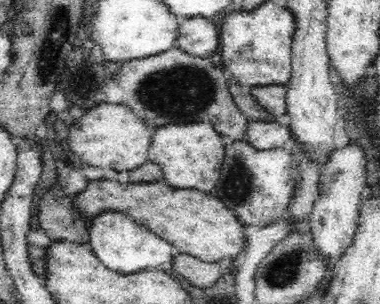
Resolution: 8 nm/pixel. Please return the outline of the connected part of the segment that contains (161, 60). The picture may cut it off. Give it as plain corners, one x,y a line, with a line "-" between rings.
176,45
167,51
145,59
134,59
123,62
118,71
118,87
124,93
123,104
131,107
137,117
150,126
153,130
165,123
177,123
178,120
205,119
210,121
221,135
233,140
243,140
246,137
250,120
267,123
276,122
276,116
263,109
251,95
241,95
241,89
228,71
215,66
211,58
193,57
183,52

